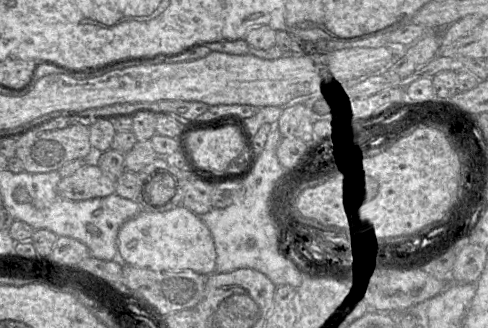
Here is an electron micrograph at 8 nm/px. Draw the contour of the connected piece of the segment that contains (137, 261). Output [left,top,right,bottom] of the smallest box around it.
[117,205,216,276]

